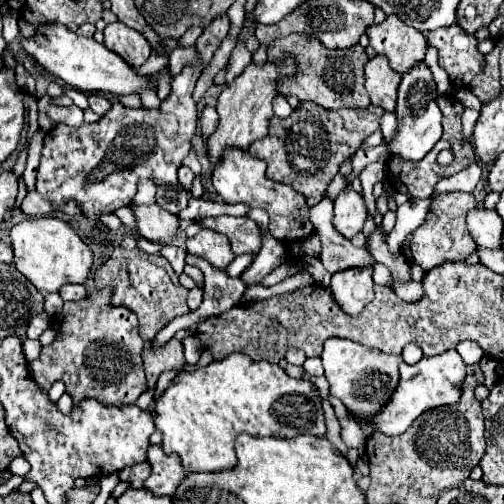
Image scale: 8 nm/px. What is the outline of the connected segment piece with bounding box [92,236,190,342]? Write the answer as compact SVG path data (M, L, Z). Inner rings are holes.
M126 236L120 246L110 254L110 258L94 272L96 288L112 286L112 306L126 306L136 312L140 320L140 336L150 342L172 318L188 314L190 308L186 306L188 290L178 282L174 270L162 262L160 254L144 254L134 236Z

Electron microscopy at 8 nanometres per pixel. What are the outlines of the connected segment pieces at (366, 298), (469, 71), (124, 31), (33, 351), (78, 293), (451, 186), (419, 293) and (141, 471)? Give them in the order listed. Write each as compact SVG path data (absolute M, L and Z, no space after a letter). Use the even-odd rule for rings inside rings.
M342 270L332 276L328 286L332 300L342 312L358 316L368 302L374 300L372 270Z
M458 24L426 34L428 44L438 50L438 64L448 72L454 86L464 88L482 70L484 56L476 50L478 40Z
M114 22L104 28L102 44L108 50L122 56L136 70L148 60L148 56L152 52L148 42L144 42L144 36L136 34L134 30L128 30L128 26L124 26L122 22Z
M26 338L26 340L24 340L24 356L26 356L26 360L32 362L34 356L40 354L40 348L42 348L42 346L40 346L38 340L30 340L30 338Z
M64 284L58 290L58 294L60 294L60 298L64 302L68 302L68 300L80 300L80 298L84 298L86 296L86 290L84 290L82 284Z
M474 162L468 168L464 168L462 172L440 180L436 184L436 194L446 192L446 190L450 190L450 192L472 192L476 188L480 176L482 176L482 168Z
M394 282L394 292L404 300L404 302L416 302L418 298L424 296L424 288L422 284L414 284L414 282Z
M142 462L136 466L128 466L128 470L120 470L118 478L122 482L128 482L130 488L142 488L142 482L144 478L148 478L148 474L150 474L150 466L148 462Z

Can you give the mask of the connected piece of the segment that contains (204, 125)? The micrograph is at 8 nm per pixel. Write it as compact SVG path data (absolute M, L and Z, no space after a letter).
M204 108L202 110L202 114L200 114L200 128L202 128L202 138L204 138L204 142L208 140L208 136L216 130L216 126L218 126L218 112L216 112L216 108Z

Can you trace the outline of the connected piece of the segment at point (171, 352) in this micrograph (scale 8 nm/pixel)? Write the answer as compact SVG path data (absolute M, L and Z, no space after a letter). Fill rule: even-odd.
M172 338L164 346L158 346L158 348L154 348L152 344L146 344L144 352L142 352L142 358L144 358L144 372L146 372L148 386L154 388L158 376L164 370L180 368L184 364L182 342L176 340L176 338Z

